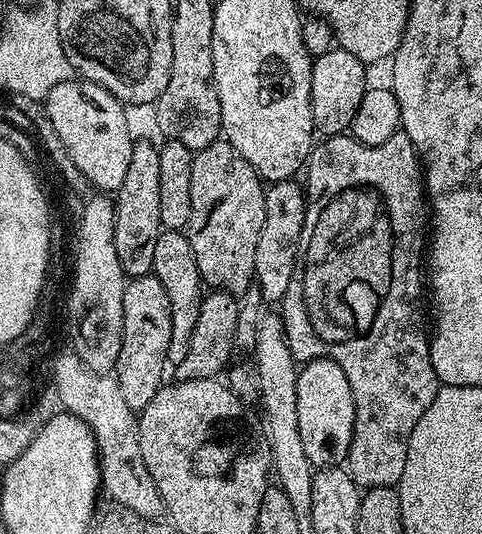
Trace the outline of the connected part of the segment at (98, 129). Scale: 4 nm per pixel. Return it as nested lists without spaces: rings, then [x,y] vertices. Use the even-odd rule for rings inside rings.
[[[74,76],[63,84],[55,84],[51,92],[43,99],[46,115],[50,118],[55,133],[63,142],[66,151],[79,168],[82,179],[89,182],[97,192],[116,192],[119,184],[123,184],[127,164],[131,164],[131,152],[133,151],[134,135],[129,135],[129,118],[125,115],[126,107],[114,94],[107,92],[99,84],[86,82],[80,77]]]

